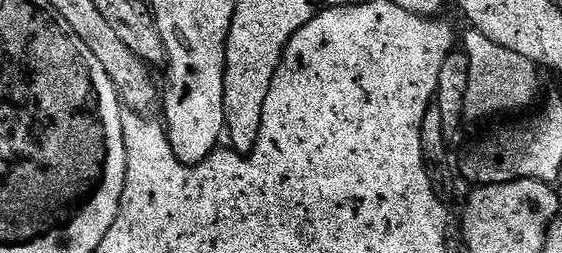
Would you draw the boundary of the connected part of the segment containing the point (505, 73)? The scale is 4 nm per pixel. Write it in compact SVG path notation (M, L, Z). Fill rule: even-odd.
M474 31L462 34L461 49L469 59L469 83L465 87L464 118L470 121L483 121L486 117L495 117L498 113L515 113L518 109L527 109L539 93L540 70L525 55L509 51L485 39L485 35Z

